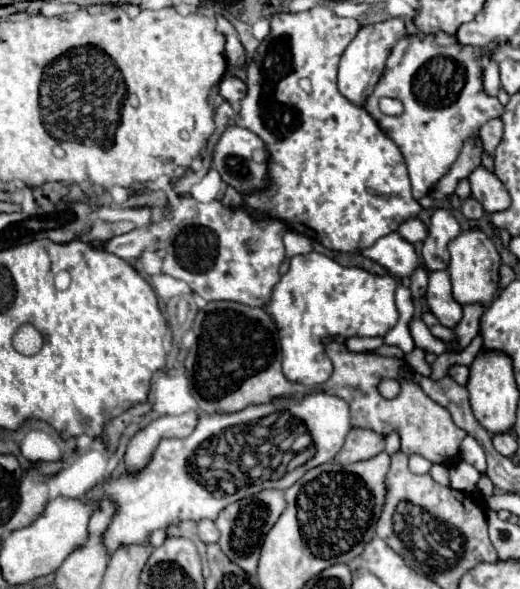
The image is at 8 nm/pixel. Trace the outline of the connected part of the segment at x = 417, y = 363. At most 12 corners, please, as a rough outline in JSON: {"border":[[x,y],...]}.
{"border":[[420,348],[404,359],[419,374],[429,377],[431,368]]}

